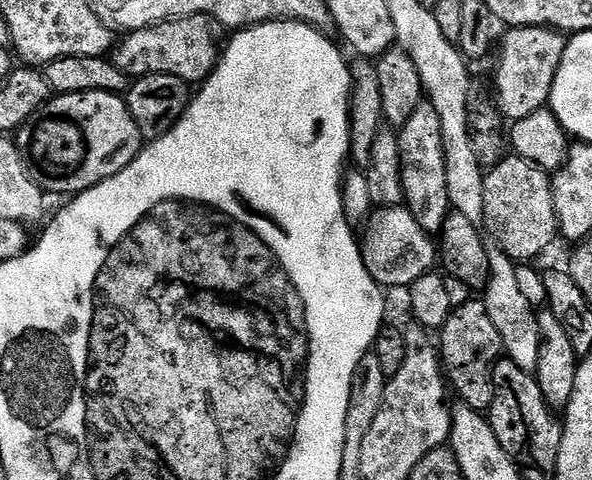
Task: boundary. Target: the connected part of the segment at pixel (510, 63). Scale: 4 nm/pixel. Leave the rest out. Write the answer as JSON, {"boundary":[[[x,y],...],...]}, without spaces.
{"boundary":[[[515,26],[504,33],[499,38],[497,71],[493,74],[493,82],[497,85],[495,105],[502,119],[515,123],[523,120],[523,116],[531,116],[531,112],[546,109],[567,38],[562,31],[548,26]]]}

